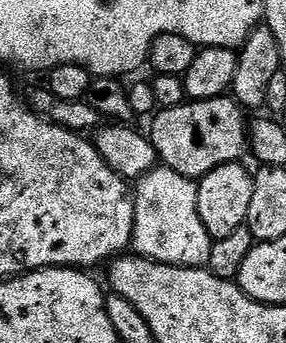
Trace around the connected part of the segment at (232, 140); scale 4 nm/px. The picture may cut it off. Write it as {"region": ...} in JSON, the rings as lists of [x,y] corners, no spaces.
{"region":[[[232,97],[194,99],[174,107],[160,108],[152,116],[153,124],[147,127],[147,134],[164,166],[175,169],[175,173],[183,173],[183,177],[199,181],[211,173],[211,169],[236,163],[242,158],[241,154],[246,154],[249,133],[244,114],[241,104]]]}

